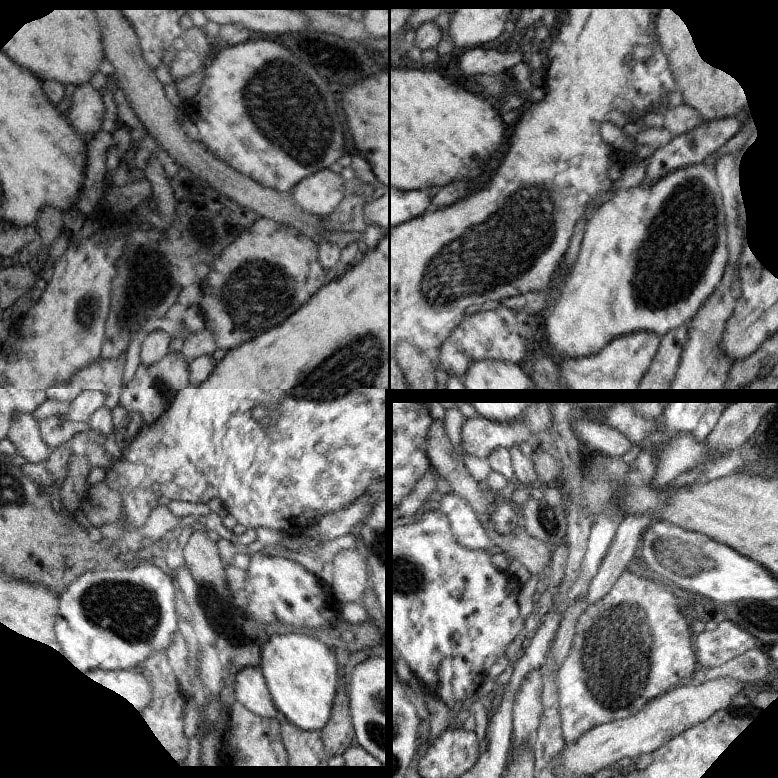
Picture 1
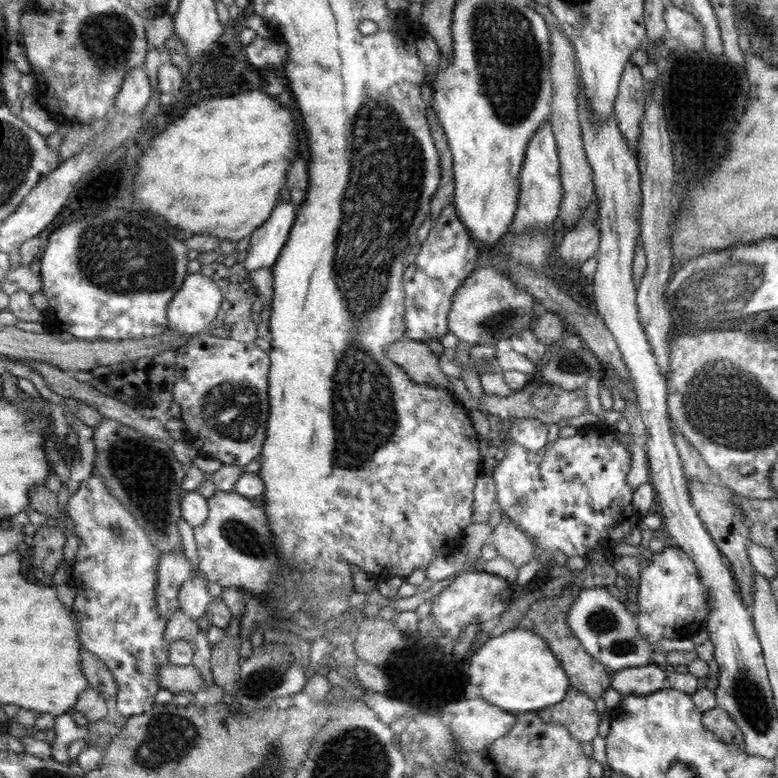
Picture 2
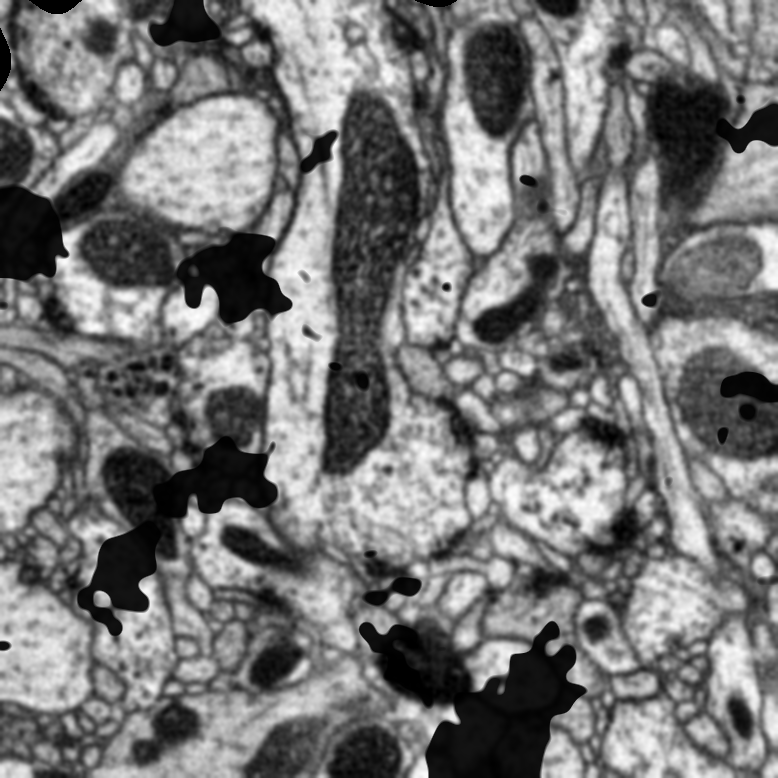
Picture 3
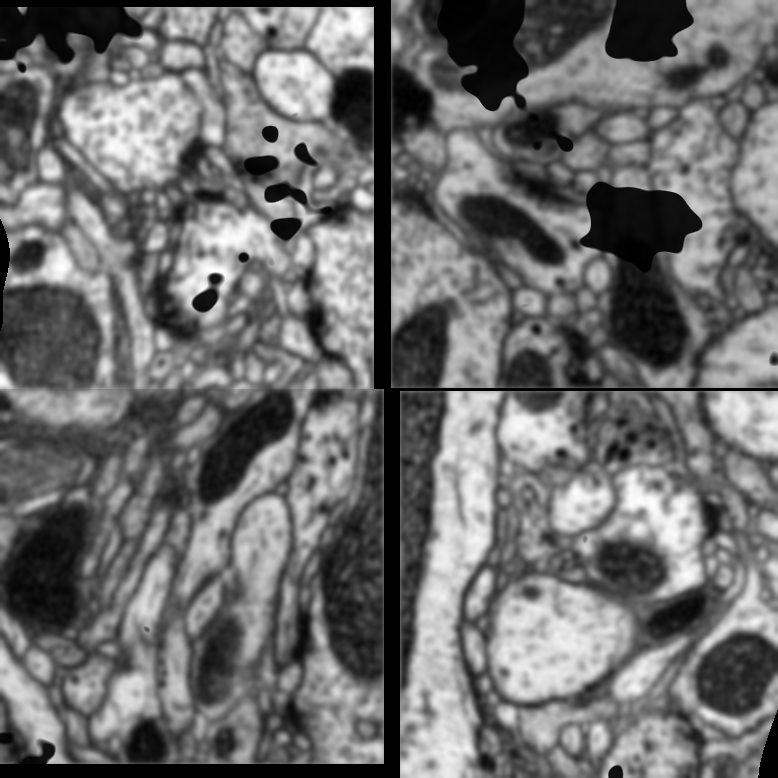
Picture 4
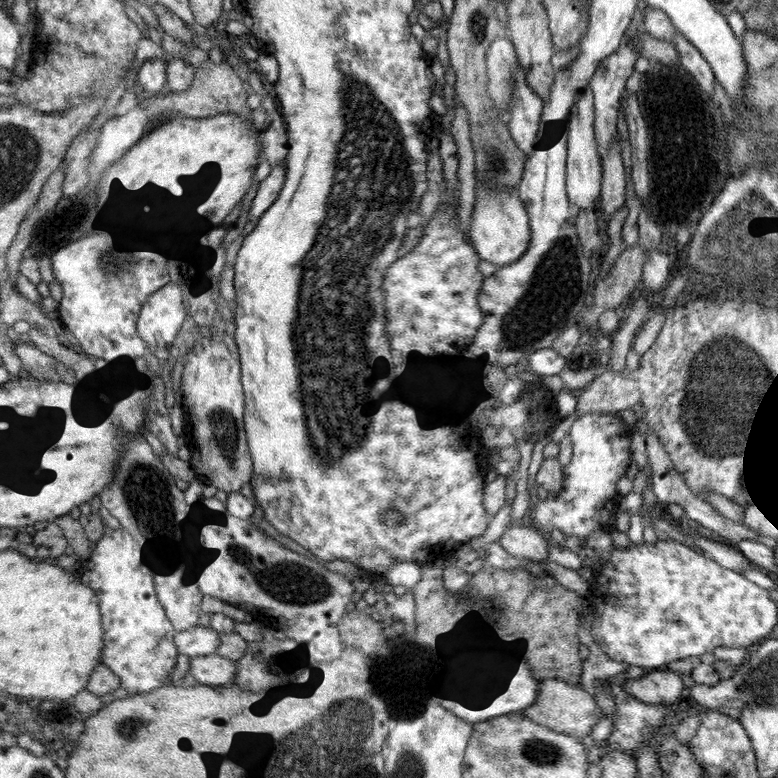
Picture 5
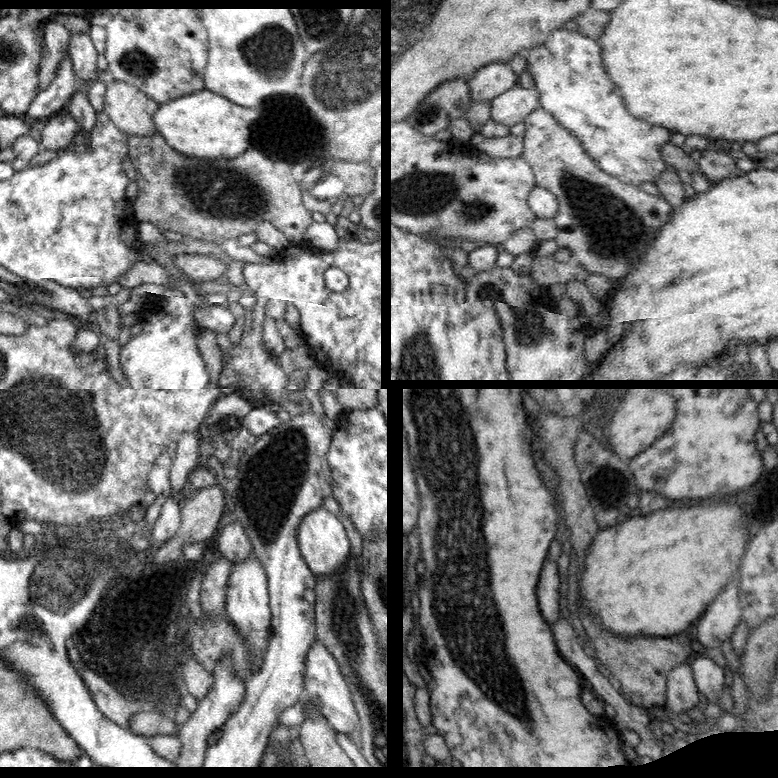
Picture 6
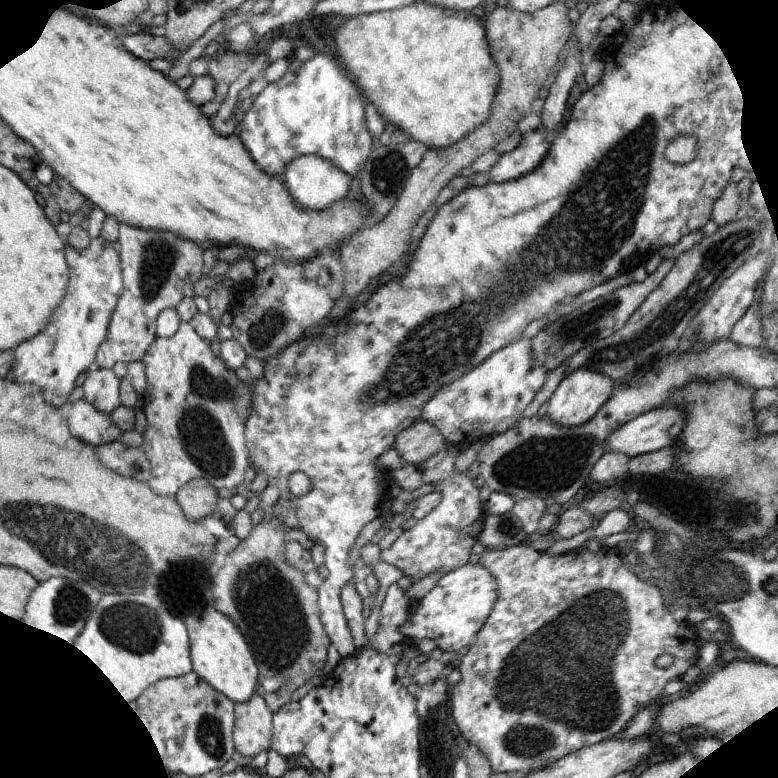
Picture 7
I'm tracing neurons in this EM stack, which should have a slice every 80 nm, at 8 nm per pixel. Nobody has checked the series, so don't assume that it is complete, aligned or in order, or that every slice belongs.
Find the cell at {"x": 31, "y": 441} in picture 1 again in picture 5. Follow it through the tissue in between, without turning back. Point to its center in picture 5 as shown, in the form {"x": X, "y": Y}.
{"x": 219, "y": 671}

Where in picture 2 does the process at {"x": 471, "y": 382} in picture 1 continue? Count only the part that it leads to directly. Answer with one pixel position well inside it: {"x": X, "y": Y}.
{"x": 489, "y": 308}

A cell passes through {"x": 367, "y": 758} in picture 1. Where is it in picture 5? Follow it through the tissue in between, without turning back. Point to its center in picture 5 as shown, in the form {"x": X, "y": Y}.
{"x": 664, "y": 688}

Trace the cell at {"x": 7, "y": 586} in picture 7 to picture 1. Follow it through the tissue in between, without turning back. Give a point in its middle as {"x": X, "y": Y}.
{"x": 25, "y": 611}

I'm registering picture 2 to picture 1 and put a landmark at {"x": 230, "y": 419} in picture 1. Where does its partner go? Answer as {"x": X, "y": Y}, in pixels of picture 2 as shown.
{"x": 328, "y": 513}

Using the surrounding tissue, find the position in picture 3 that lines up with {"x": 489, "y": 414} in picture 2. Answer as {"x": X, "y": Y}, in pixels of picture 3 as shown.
{"x": 481, "y": 416}

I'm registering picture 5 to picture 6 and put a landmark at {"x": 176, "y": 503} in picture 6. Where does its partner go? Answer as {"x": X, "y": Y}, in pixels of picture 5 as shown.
{"x": 640, "y": 295}

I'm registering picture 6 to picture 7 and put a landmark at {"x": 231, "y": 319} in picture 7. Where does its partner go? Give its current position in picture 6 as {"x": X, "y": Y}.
{"x": 512, "y": 272}

